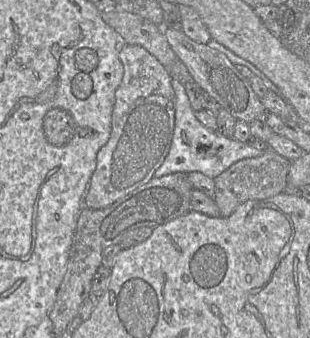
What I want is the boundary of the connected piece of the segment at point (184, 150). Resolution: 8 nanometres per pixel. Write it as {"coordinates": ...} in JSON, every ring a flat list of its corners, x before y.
{"coordinates":[[172,79,172,87,175,92,175,127,172,143,168,155,155,171,154,177,178,172,186,174,201,172,214,179,239,160,263,155,264,151,255,149,247,143,239,142,234,138,227,138,216,131,207,129,195,117,195,111,191,107,184,85]]}

